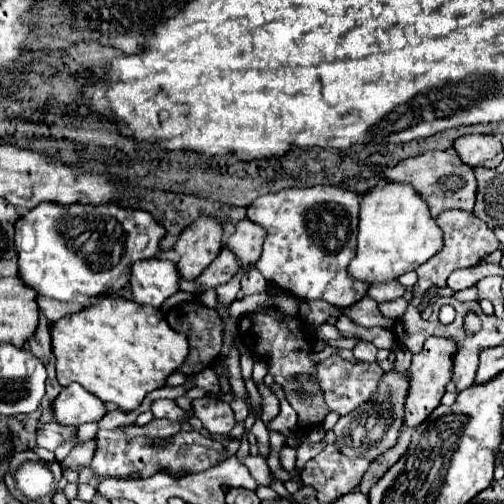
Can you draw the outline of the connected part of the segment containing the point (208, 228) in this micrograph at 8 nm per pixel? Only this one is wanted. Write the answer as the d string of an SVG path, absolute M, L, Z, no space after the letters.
M210 216L198 218L182 232L174 250L180 254L180 276L184 280L196 280L222 250L220 220Z

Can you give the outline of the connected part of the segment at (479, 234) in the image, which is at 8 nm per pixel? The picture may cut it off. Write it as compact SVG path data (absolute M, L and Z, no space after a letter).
M446 210L438 218L438 226L444 230L444 248L438 252L438 256L430 258L426 264L418 266L418 281L412 288L415 297L424 294L432 286L444 288L448 274L452 274L458 268L472 268L476 266L484 256L492 254L496 248L500 248L494 232L484 224L484 220L476 218L472 212L464 210Z

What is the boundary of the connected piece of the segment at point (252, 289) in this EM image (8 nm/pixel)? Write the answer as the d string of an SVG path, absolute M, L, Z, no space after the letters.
M256 268L246 272L246 280L242 280L244 296L252 296L258 292L266 292L266 290L268 290L268 282L262 278L262 274Z

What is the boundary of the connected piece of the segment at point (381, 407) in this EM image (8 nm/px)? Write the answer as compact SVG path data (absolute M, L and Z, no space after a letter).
M396 366L392 370L384 372L376 394L372 396L370 402L358 406L354 412L340 416L340 420L334 426L336 442L338 442L338 452L342 452L348 458L366 458L366 460L376 460L382 456L386 450L394 448L400 430L404 424L404 404L406 404L406 394L410 388L410 372L398 372Z

